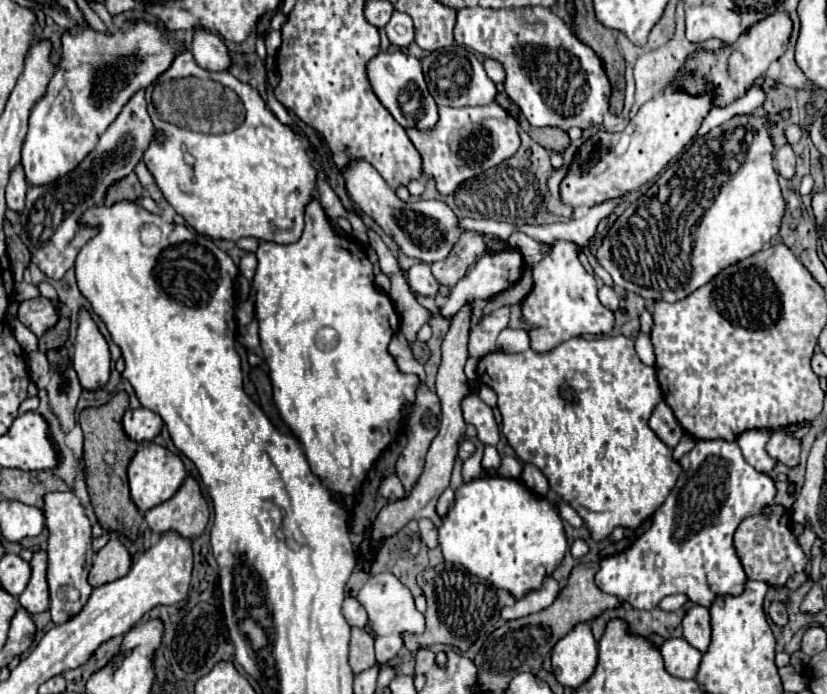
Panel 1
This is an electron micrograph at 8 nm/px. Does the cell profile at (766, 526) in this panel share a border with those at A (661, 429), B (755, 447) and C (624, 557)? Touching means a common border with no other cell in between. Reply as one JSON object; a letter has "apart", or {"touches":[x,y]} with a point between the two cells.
{"A":"apart","B":"apart","C":{"touches":[735,547]}}

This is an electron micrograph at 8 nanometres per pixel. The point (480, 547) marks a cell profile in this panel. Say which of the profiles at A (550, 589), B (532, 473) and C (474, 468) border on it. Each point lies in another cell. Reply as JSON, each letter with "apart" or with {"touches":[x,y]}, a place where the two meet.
{"A":{"touches":[534,590]},"B":{"touches":[530,488]},"C":{"touches":[472,479]}}

